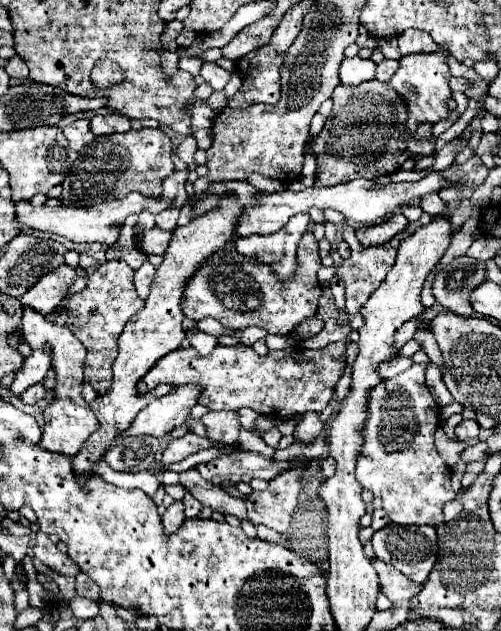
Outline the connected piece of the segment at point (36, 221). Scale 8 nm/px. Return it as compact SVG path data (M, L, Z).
M130 193L124 199L112 199L112 201L102 201L96 205L88 207L76 207L76 205L58 205L58 207L48 207L48 205L38 205L34 207L30 201L18 201L16 203L16 219L20 225L40 229L40 231L50 231L56 235L62 235L74 243L92 243L98 241L102 245L114 245L118 241L118 233L112 229L114 225L122 225L124 219L130 213L140 213L142 209L148 209L152 213L162 211L168 207L162 199L150 199L140 193Z

